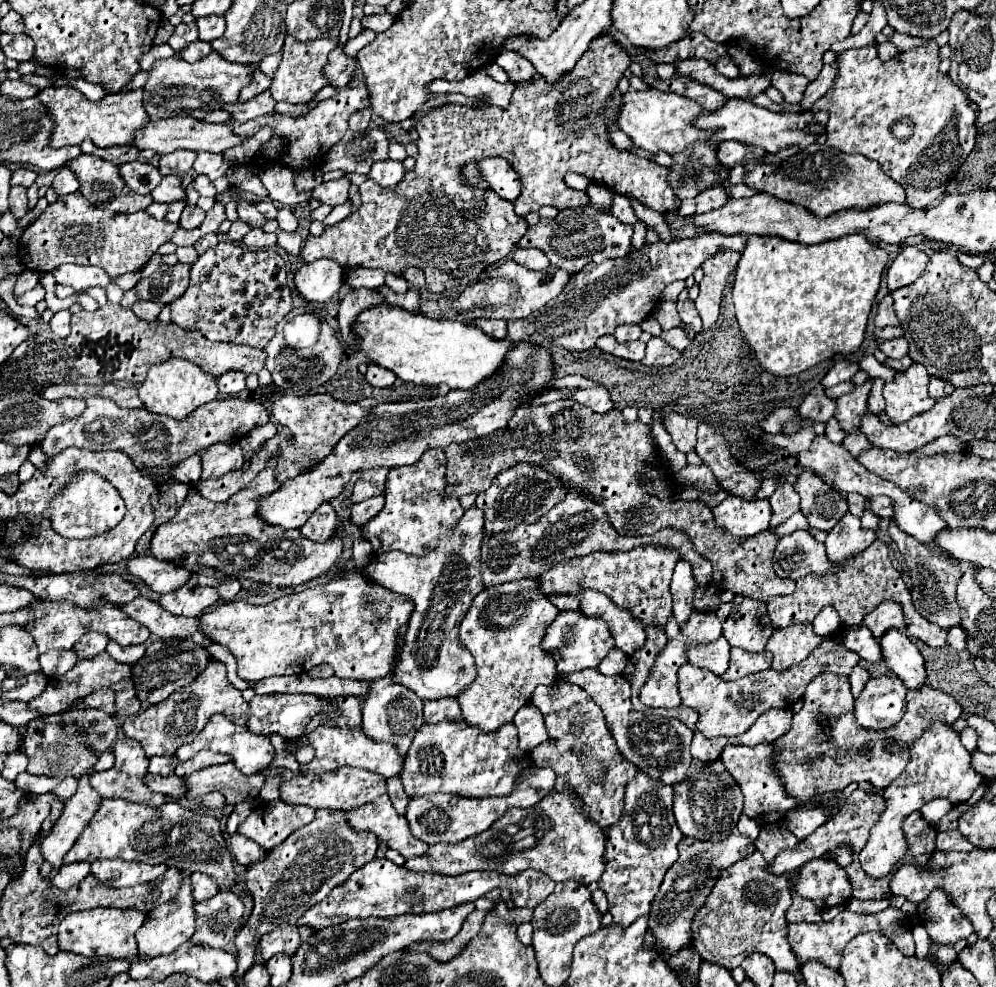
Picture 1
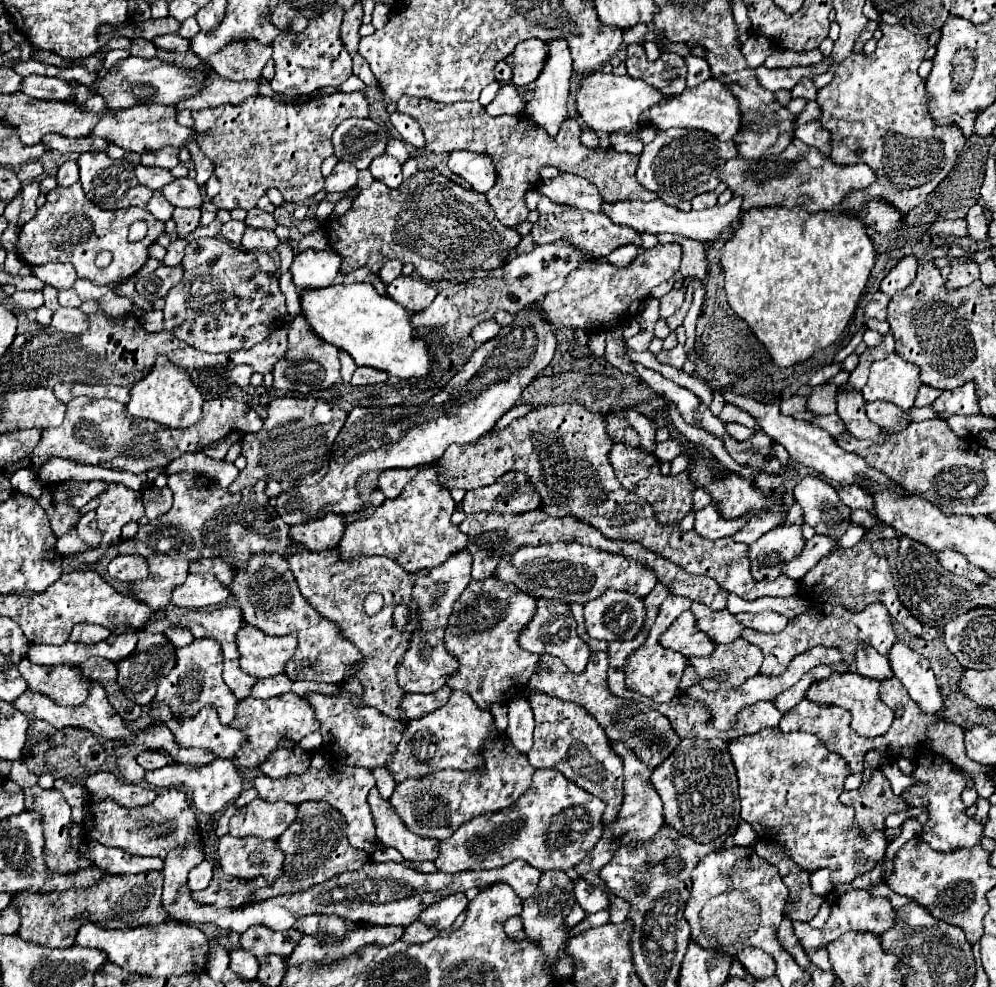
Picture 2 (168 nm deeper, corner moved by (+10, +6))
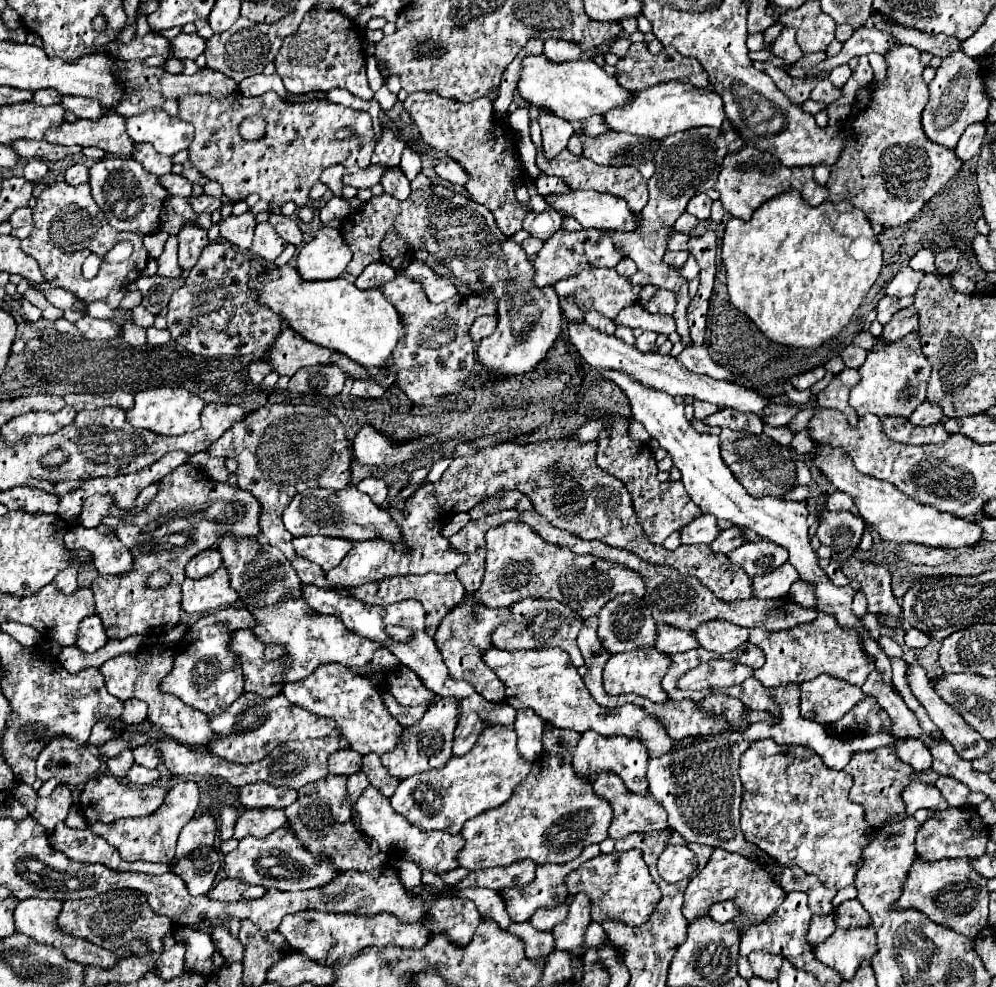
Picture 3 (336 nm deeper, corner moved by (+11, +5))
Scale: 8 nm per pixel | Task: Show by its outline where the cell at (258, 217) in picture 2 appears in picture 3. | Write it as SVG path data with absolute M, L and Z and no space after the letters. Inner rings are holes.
M286 216L286 218L284 218L282 222L278 222L274 228L276 228L276 232L278 232L282 238L288 240L288 244L298 246L298 244L304 240L304 236L302 236L302 232L300 232L296 220L290 218L290 216Z

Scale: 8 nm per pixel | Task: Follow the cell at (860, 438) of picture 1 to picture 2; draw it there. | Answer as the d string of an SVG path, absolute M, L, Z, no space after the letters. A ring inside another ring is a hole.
M837 413L821 415L821 417L817 417L813 423L815 423L815 425L819 425L821 429L829 431L829 433L831 433L831 437L839 437L839 433L845 433L845 431L847 431L847 427L843 425L843 421L841 421L841 417L839 417Z

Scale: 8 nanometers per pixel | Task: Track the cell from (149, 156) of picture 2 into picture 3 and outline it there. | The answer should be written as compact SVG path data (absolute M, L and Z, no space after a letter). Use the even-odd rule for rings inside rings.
M136 144L134 154L130 158L140 162L144 170L150 170L150 174L156 174L156 176L164 176L172 170L172 160L156 152L150 144Z

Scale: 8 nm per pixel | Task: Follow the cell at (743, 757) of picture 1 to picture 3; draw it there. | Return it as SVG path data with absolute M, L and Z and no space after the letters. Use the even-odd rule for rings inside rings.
M758 740L754 742L744 754L742 754L742 760L740 760L740 780L742 780L742 786L744 786L744 796L742 796L742 808L740 808L740 826L742 826L742 832L744 832L744 838L752 844L756 844L758 848L762 848L764 852L768 852L776 862L780 862L782 866L798 866L802 868L806 874L814 874L820 878L820 882L824 882L828 888L844 888L844 886L850 886L854 882L854 874L858 870L858 866L862 866L862 850L870 844L870 838L874 838L874 828L868 826L868 822L864 820L864 808L858 806L858 804L852 804L848 800L848 792L852 788L852 778L840 770L832 770L828 766L824 766L822 758L810 750L810 748L804 748L804 746L778 746L774 740Z

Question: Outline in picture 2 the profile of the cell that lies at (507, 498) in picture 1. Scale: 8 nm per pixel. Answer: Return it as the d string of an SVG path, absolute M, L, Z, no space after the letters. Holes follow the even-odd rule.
M505 473L499 481L473 489L463 499L465 513L525 513L539 507L539 493L521 473Z

